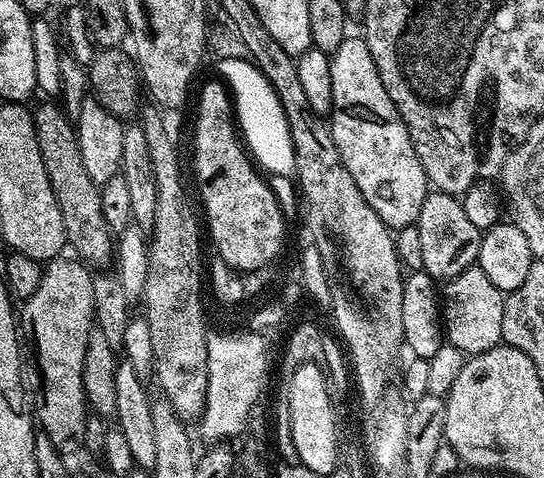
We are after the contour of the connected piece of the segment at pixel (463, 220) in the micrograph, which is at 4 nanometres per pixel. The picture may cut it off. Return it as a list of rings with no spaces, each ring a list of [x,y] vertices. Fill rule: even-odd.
[[[430,191],[419,211],[416,226],[423,250],[423,270],[435,282],[450,281],[476,266],[483,231],[467,219],[464,204],[454,194]]]

